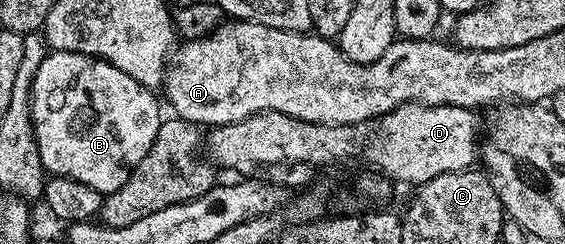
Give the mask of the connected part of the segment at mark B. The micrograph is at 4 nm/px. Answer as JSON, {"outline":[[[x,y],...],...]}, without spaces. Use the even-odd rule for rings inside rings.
{"outline":[[[68,51],[48,53],[45,61],[41,61],[41,69],[37,69],[37,77],[33,77],[31,86],[31,124],[44,172],[51,177],[75,179],[89,185],[89,189],[97,189],[103,196],[121,189],[121,185],[129,181],[131,170],[155,144],[161,122],[155,95],[152,88],[133,81],[129,73],[121,73],[117,65],[104,59]]]}

